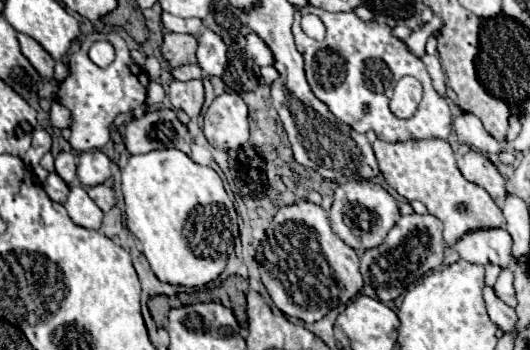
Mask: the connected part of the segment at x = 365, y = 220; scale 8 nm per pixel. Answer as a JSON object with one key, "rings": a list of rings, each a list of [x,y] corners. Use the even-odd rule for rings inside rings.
{"rings":[[[352,180],[340,184],[334,192],[334,204],[330,208],[330,226],[334,234],[354,250],[370,250],[380,246],[394,222],[400,218],[398,202],[372,180]]]}

